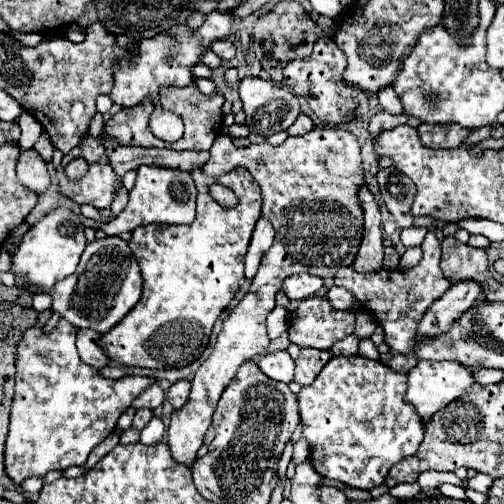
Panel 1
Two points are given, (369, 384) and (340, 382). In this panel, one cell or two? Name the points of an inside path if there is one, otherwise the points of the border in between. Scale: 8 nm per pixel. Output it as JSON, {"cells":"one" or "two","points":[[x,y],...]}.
{"cells":"one","points":[[348,390]]}

